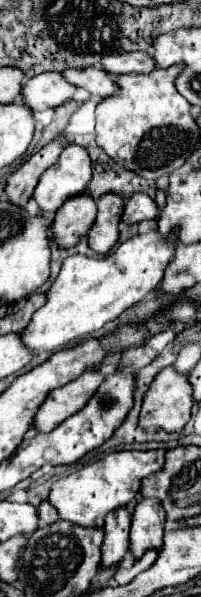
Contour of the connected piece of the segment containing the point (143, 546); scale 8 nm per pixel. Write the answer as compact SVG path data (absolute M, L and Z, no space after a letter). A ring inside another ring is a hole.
M143 498L133 512L131 522L131 554L133 558L145 554L149 548L161 548L165 532L165 510L157 498Z

